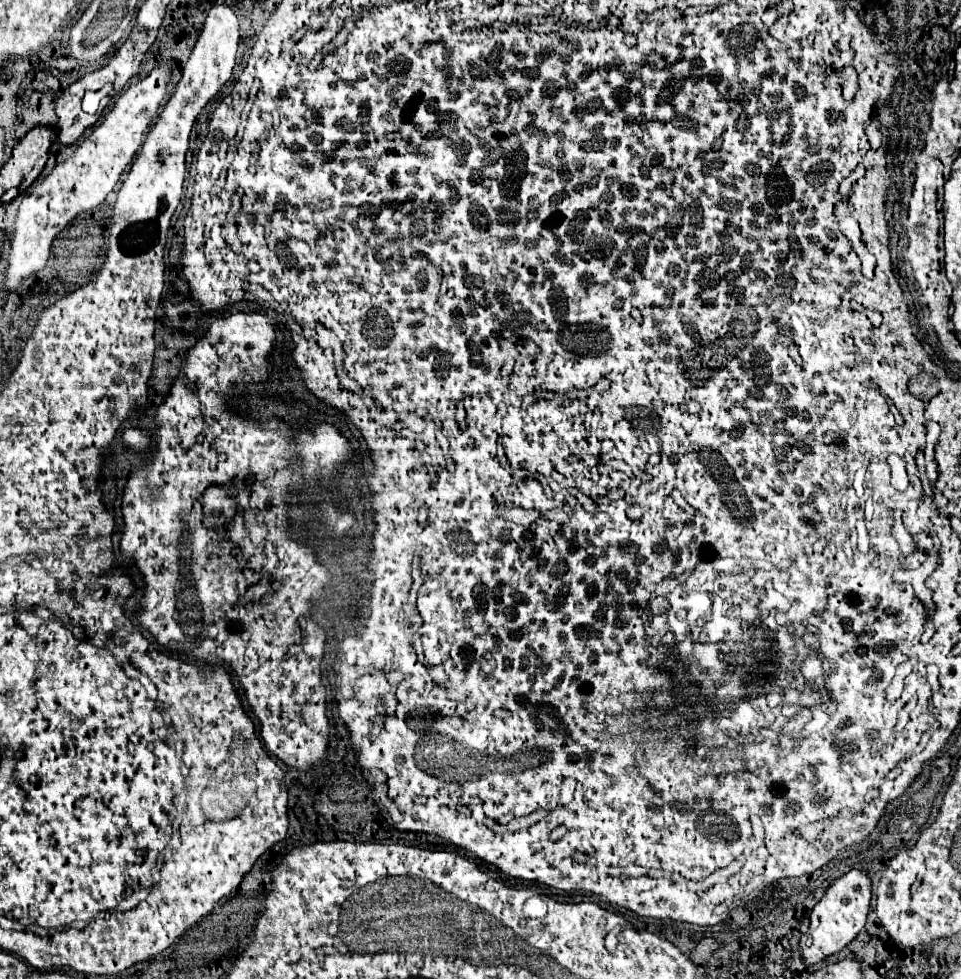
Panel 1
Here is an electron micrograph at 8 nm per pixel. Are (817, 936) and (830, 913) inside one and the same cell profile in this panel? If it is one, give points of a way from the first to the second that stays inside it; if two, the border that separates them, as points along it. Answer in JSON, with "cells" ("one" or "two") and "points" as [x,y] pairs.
{"cells":"one","points":[[827,926]]}

